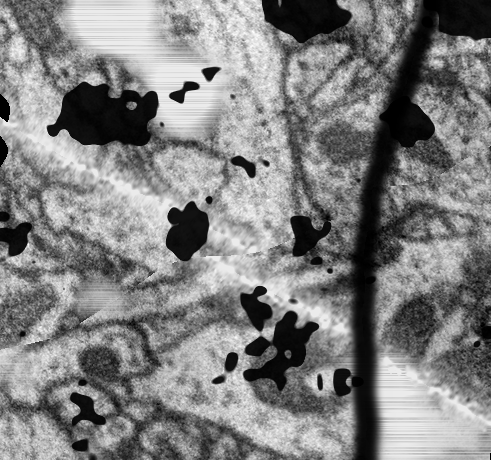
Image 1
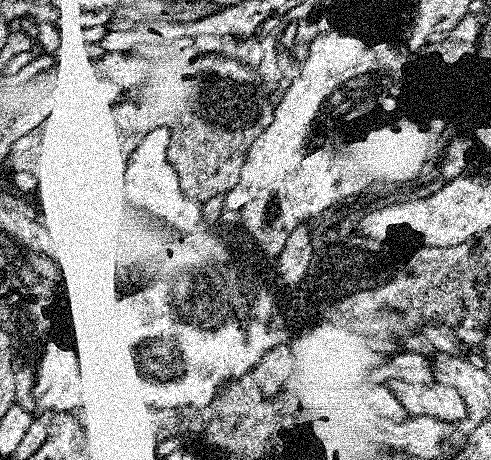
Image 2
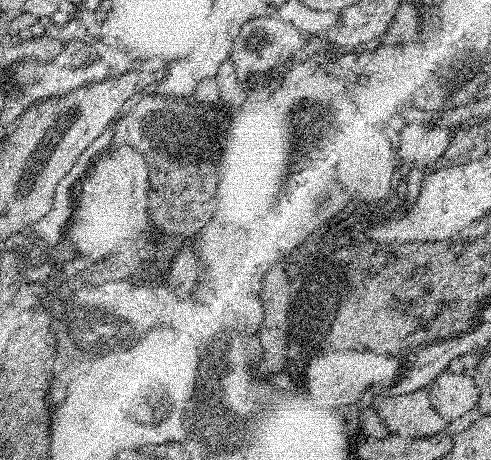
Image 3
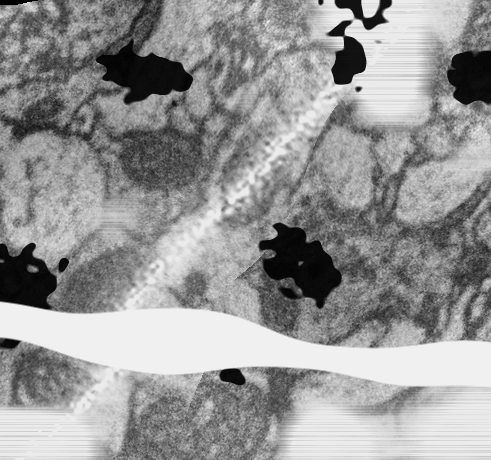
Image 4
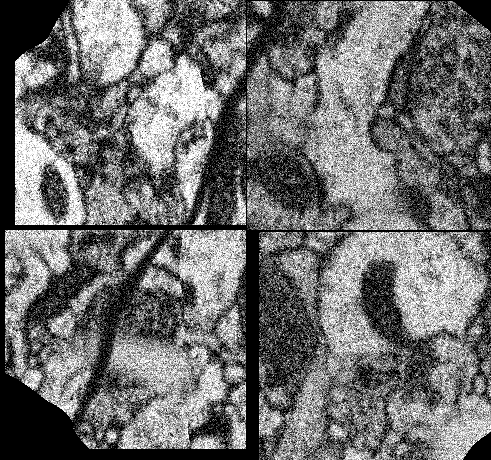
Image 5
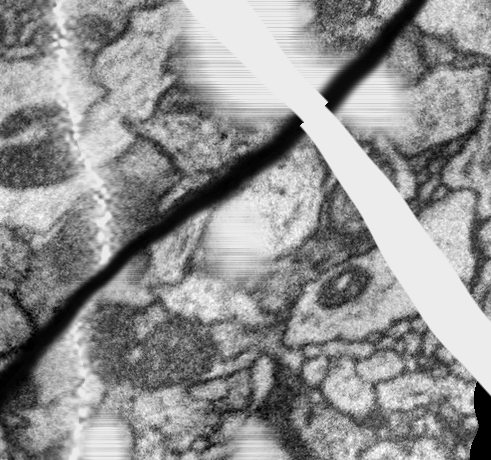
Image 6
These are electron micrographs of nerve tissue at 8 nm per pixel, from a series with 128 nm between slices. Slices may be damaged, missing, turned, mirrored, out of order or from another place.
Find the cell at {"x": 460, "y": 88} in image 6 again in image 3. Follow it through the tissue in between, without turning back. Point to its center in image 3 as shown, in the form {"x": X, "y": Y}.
{"x": 453, "y": 197}

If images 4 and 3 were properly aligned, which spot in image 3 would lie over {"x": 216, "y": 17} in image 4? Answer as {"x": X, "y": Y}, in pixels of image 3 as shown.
{"x": 250, "y": 18}

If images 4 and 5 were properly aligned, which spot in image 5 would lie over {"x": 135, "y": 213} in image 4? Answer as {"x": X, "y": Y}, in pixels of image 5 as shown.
{"x": 291, "y": 236}

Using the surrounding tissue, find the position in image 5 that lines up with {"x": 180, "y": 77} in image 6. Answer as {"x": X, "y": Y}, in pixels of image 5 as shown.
{"x": 306, "y": 163}

